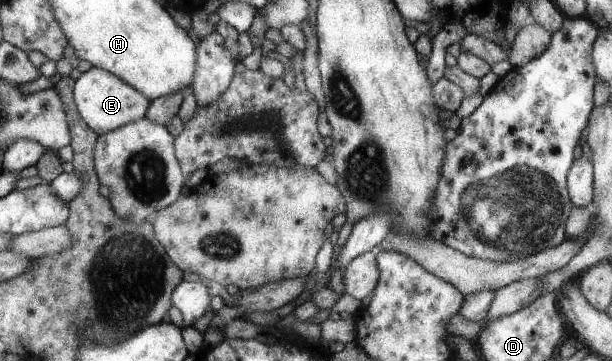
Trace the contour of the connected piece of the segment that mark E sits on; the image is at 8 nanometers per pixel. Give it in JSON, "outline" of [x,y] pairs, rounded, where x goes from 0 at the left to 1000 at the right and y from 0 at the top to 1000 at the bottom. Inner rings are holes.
{"outline":[[[154,183],[132,202],[131,213],[123,222],[119,274],[126,291],[126,305],[132,310],[134,330],[160,374],[178,371],[180,363],[191,360],[208,341],[235,327],[239,307],[243,307],[243,294],[248,291],[243,274],[239,274],[239,266],[232,263],[232,255],[227,255],[224,244],[212,241],[212,233],[185,202]]]}

